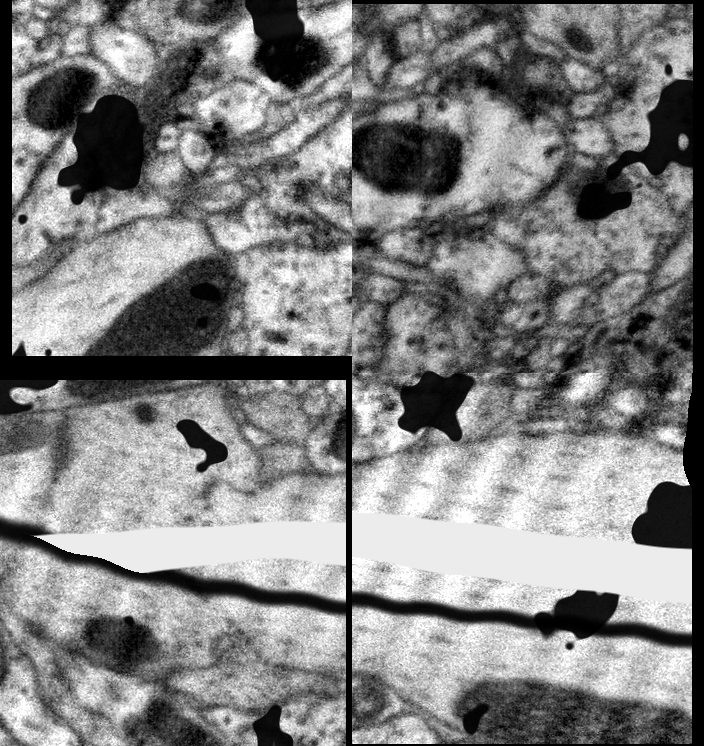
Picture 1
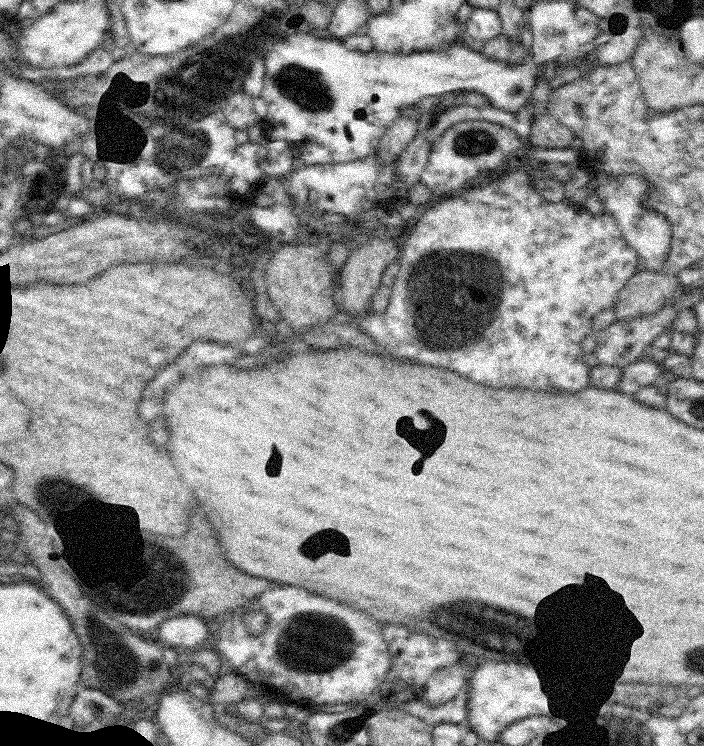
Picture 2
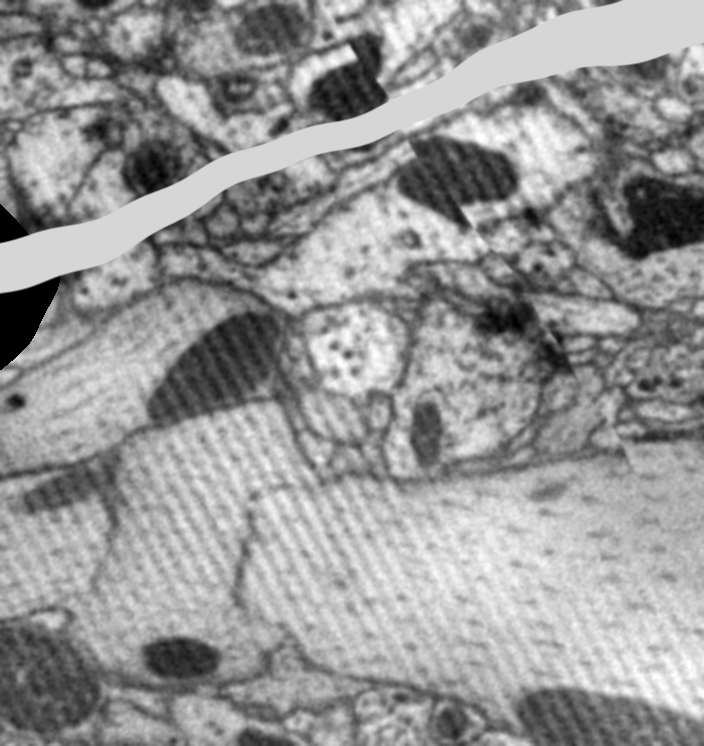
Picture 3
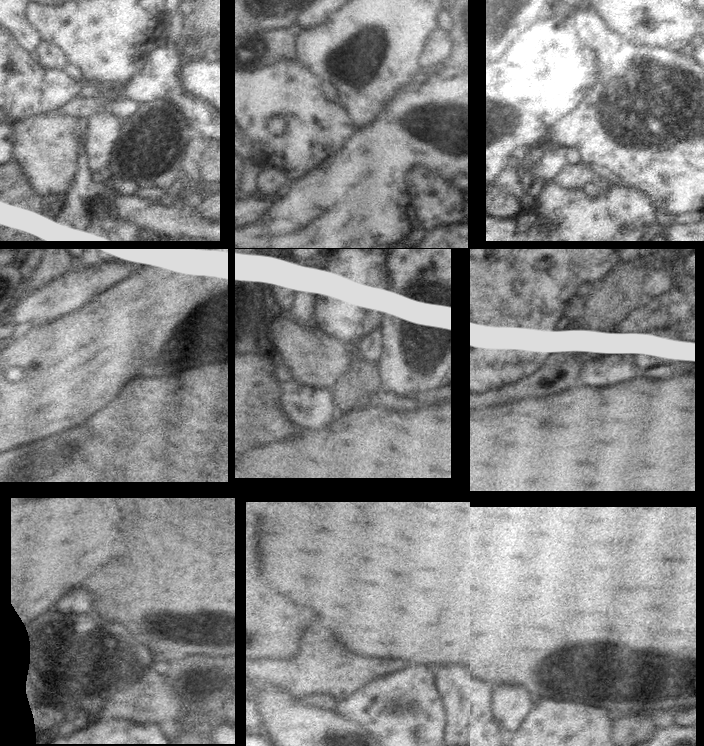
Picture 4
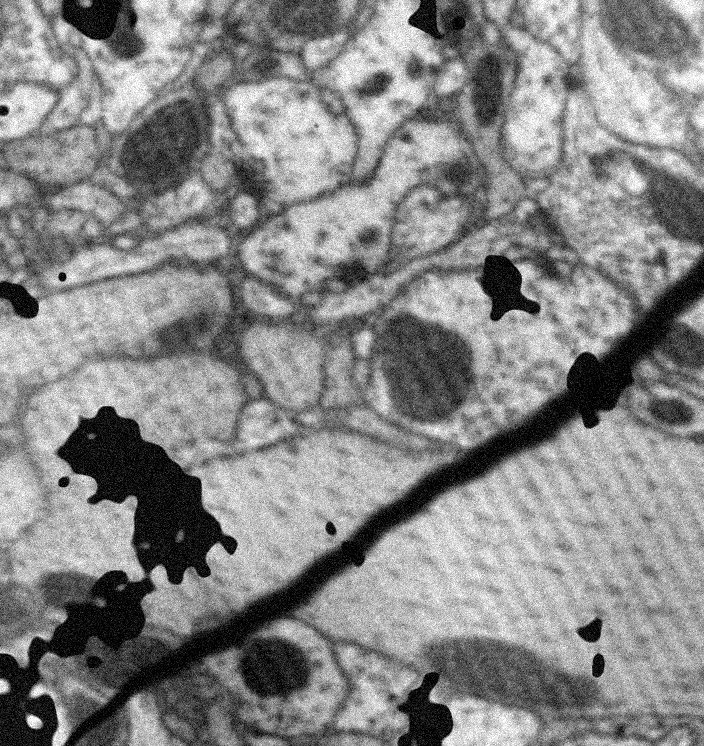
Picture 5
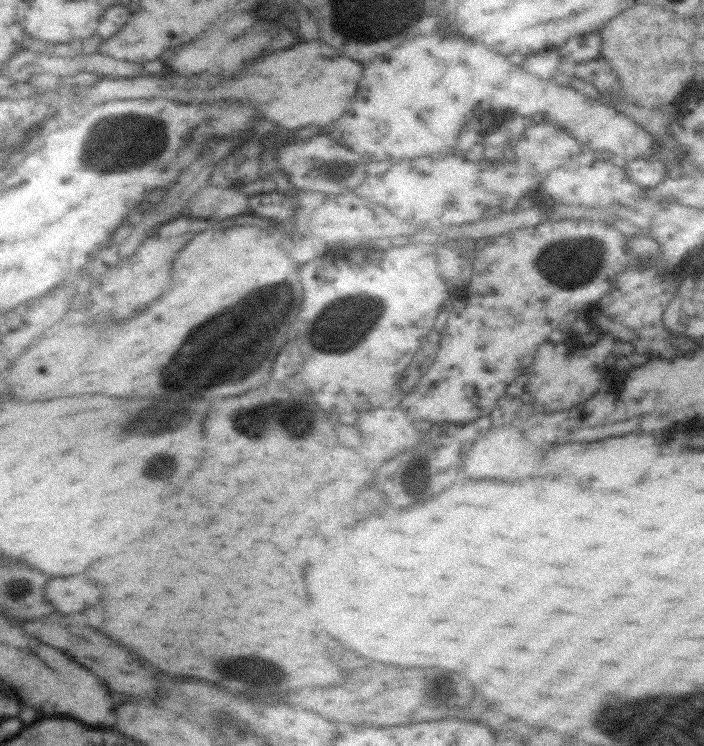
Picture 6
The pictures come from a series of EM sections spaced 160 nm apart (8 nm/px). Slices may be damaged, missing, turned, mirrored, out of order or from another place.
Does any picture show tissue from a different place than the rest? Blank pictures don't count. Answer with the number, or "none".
none

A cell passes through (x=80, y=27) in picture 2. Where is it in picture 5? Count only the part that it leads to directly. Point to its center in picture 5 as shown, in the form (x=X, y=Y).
(x=18, y=112)

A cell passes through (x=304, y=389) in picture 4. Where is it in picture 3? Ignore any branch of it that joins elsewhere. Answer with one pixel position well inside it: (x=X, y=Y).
(x=319, y=451)

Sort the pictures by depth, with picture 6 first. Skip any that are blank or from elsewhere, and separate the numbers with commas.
6, 1, 3, 4, 5, 2

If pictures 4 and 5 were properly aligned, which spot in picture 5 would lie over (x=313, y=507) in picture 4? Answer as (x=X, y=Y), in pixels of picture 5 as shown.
(x=262, y=508)

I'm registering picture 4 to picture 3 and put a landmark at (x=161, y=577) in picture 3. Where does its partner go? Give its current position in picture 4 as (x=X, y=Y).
(x=207, y=554)

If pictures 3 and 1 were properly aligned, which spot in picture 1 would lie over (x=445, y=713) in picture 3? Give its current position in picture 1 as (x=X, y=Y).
(x=360, y=696)

